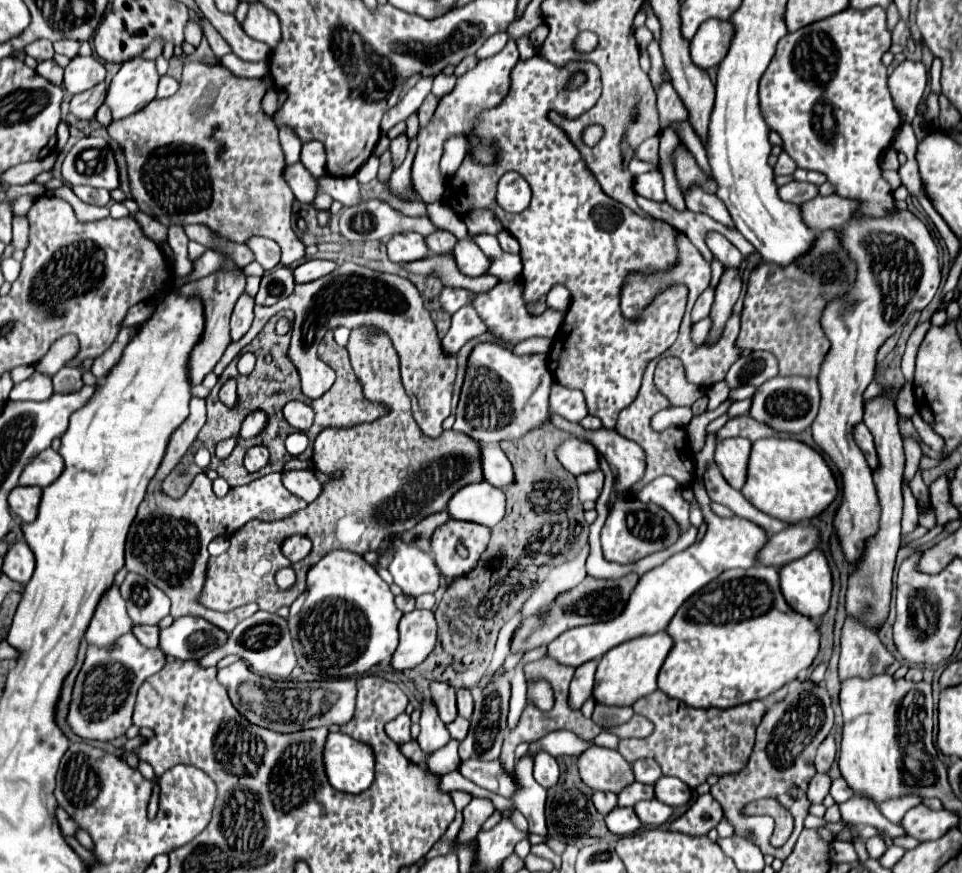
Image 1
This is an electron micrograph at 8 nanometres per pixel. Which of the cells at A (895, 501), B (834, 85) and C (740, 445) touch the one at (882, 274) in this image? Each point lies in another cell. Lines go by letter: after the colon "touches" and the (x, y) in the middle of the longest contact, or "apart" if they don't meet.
A: touches (879, 518)
B: touches (874, 217)
C: apart

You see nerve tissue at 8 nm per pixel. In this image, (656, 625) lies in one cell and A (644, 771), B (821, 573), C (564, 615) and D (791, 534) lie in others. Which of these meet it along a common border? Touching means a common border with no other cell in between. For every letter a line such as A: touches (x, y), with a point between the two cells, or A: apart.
A: apart
B: apart
C: touches (599, 621)
D: touches (760, 549)

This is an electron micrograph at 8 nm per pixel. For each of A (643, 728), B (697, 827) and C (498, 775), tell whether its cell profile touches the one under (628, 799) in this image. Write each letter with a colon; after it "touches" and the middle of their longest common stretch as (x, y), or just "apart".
A: apart
B: apart
C: apart

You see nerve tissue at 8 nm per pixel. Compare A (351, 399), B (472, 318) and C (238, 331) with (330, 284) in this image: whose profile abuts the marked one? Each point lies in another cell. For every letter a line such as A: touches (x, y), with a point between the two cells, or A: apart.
A: touches (326, 365)
B: touches (443, 351)
C: touches (250, 326)

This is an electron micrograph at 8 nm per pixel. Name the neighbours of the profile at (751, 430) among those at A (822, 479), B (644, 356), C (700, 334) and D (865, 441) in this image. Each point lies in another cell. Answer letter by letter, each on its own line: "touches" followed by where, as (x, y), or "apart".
A: touches (766, 437)
B: apart
C: apart
D: apart

